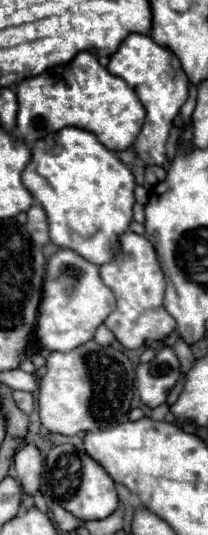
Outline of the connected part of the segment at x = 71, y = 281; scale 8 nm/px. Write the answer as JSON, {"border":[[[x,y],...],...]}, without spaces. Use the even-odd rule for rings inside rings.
{"border":[[[58,249],[58,253],[50,257],[46,269],[44,297],[36,325],[38,341],[50,351],[72,351],[94,337],[94,331],[114,307],[116,299],[102,283],[98,267],[70,249]]]}

